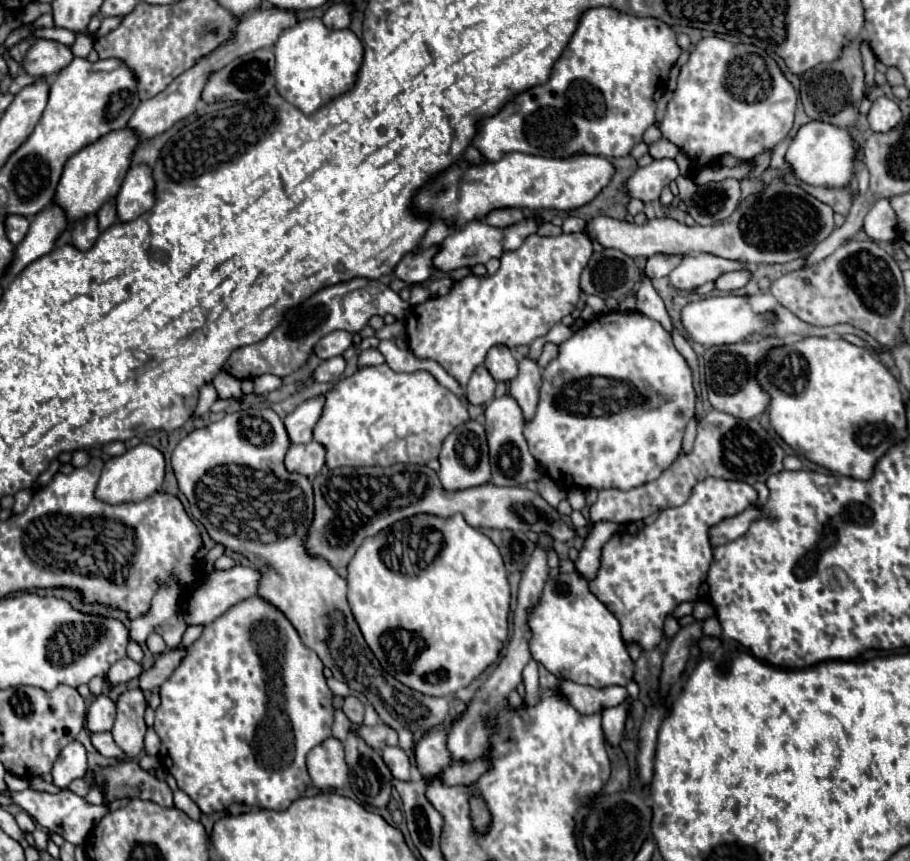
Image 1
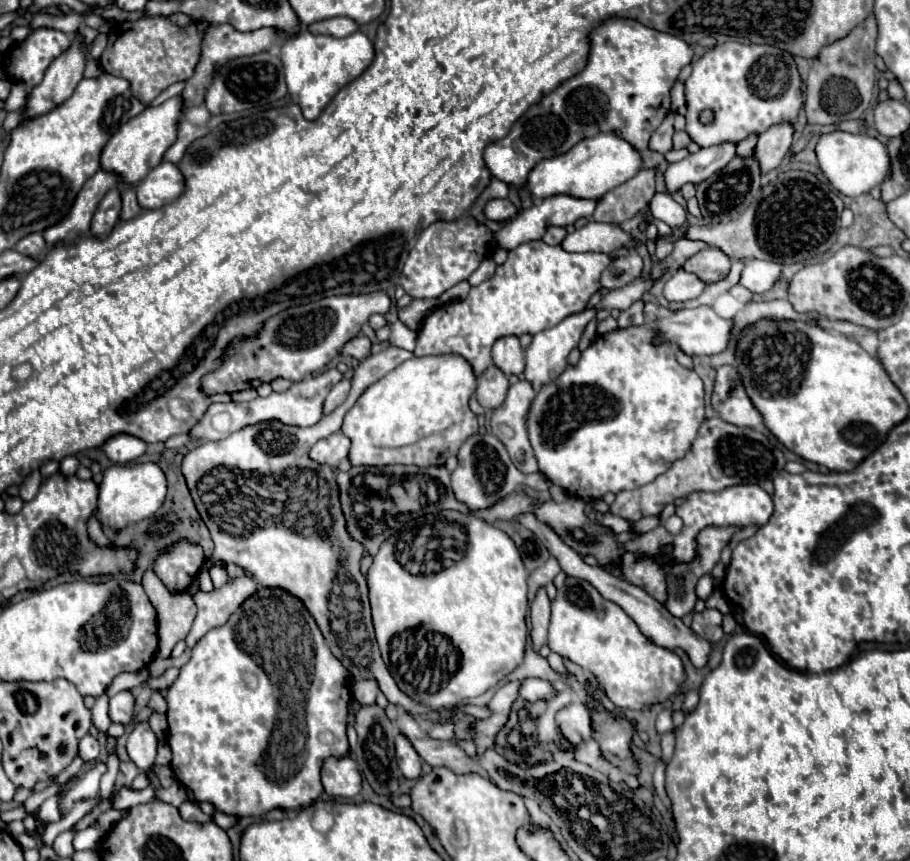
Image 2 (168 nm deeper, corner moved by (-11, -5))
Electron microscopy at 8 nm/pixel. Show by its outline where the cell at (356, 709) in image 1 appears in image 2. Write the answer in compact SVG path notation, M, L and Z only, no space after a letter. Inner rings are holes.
M356 681L354 683L354 699L360 705L372 705L372 703L376 703L376 695L378 695L376 681Z

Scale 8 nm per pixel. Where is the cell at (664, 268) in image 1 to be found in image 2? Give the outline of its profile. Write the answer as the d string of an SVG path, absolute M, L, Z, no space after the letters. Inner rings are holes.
M718 249L698 251L688 259L688 263L684 263L684 271L696 273L706 283L722 279L728 273L728 269L730 269L730 259Z

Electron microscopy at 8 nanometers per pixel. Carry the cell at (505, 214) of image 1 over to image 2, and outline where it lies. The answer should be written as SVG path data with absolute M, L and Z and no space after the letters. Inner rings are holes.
M492 199L486 203L484 213L492 221L510 221L518 215L518 207L510 199Z

